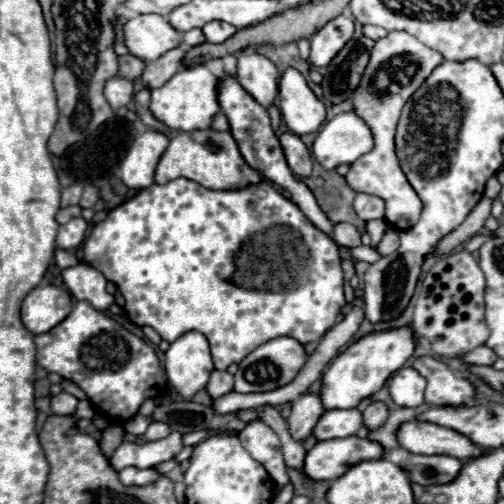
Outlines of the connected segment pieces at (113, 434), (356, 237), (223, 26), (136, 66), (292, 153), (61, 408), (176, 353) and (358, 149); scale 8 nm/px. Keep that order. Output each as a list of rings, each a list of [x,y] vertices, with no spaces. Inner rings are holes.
[[[110,426],[102,432],[102,452],[106,456],[112,456],[116,446],[122,442],[122,428],[120,426]]]
[[[340,222],[340,224],[334,224],[332,240],[334,240],[336,244],[342,244],[342,246],[346,246],[346,248],[360,246],[360,232],[358,232],[358,230],[356,230],[352,224]]]
[[[214,20],[214,22],[206,24],[202,30],[204,30],[204,36],[206,36],[208,42],[220,44],[220,42],[228,40],[228,36],[234,36],[238,28],[232,26],[232,24],[228,24],[228,22],[216,22],[216,20]]]
[[[126,54],[126,56],[120,56],[120,72],[118,72],[118,76],[124,76],[128,80],[136,80],[136,78],[142,76],[144,68],[146,68],[144,60],[140,60],[140,58],[132,56],[132,54]]]
[[[284,132],[280,134],[280,144],[284,148],[284,154],[286,154],[286,160],[292,172],[300,178],[310,176],[312,174],[312,154],[306,148],[306,144],[300,140],[300,136],[292,132]]]
[[[60,392],[60,394],[56,394],[56,396],[50,398],[52,412],[60,414],[60,416],[72,414],[76,410],[76,404],[78,404],[78,400],[72,394],[68,394],[68,392]]]
[[[194,330],[182,334],[164,354],[164,368],[170,388],[182,398],[188,400],[204,390],[214,370],[206,336]]]
[[[342,112],[326,122],[316,140],[312,154],[326,168],[334,170],[340,164],[352,164],[362,154],[372,150],[372,130],[356,112]]]

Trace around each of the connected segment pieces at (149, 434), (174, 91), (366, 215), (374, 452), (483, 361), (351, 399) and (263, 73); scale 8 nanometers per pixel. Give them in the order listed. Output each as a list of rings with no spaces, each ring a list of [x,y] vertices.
[[[152,422],[144,434],[144,440],[160,440],[164,436],[170,434],[170,428],[168,424],[160,424],[160,422]]]
[[[206,66],[184,68],[176,76],[172,76],[162,88],[150,92],[152,94],[150,110],[160,122],[164,122],[172,130],[192,132],[192,130],[210,128],[214,116],[220,112],[218,86],[220,86],[220,78],[214,76]]]
[[[358,194],[354,200],[354,210],[356,214],[368,222],[368,220],[382,220],[384,218],[384,200],[372,194]]]
[[[358,436],[318,442],[312,450],[306,452],[304,474],[314,482],[332,482],[362,460],[382,458],[382,452],[384,450],[380,444]]]
[[[478,346],[476,350],[472,350],[472,352],[468,352],[466,356],[462,356],[462,360],[464,362],[468,362],[468,364],[476,364],[476,366],[492,366],[494,362],[496,362],[496,354],[492,352],[492,348],[488,348],[488,346]]]
[[[396,328],[390,332],[378,332],[378,334],[366,334],[360,340],[356,340],[352,346],[348,346],[342,354],[338,354],[330,368],[322,376],[322,388],[320,388],[320,400],[324,400],[324,408],[354,408],[364,398],[378,392],[386,380],[404,366],[404,362],[414,352],[414,334],[410,328]]]
[[[256,52],[238,54],[238,82],[264,108],[274,104],[278,96],[278,70],[268,58]]]

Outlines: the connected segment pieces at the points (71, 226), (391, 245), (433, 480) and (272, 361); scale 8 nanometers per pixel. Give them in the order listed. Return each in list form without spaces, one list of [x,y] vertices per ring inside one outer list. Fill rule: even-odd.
[[[72,218],[68,224],[62,224],[56,234],[56,248],[62,250],[74,250],[82,244],[86,238],[88,222],[84,218]]]
[[[392,230],[392,232],[386,232],[386,234],[384,234],[384,238],[380,240],[380,244],[378,244],[376,250],[378,250],[382,256],[388,256],[388,254],[392,254],[398,246],[400,246],[400,238],[398,238],[398,234]]]
[[[410,454],[402,468],[408,470],[412,482],[418,482],[420,486],[436,486],[452,482],[460,474],[462,462],[454,456]]]
[[[280,336],[280,338],[268,340],[240,362],[240,368],[234,376],[234,380],[236,380],[234,390],[236,392],[270,392],[270,390],[282,388],[284,384],[290,384],[298,376],[306,358],[308,358],[308,354],[306,354],[304,346],[290,336]]]

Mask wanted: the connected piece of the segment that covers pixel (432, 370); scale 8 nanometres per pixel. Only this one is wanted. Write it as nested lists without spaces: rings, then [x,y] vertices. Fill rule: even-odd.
[[[422,356],[414,368],[428,380],[424,402],[430,406],[468,406],[476,402],[476,388],[468,378],[458,378],[442,360]]]

